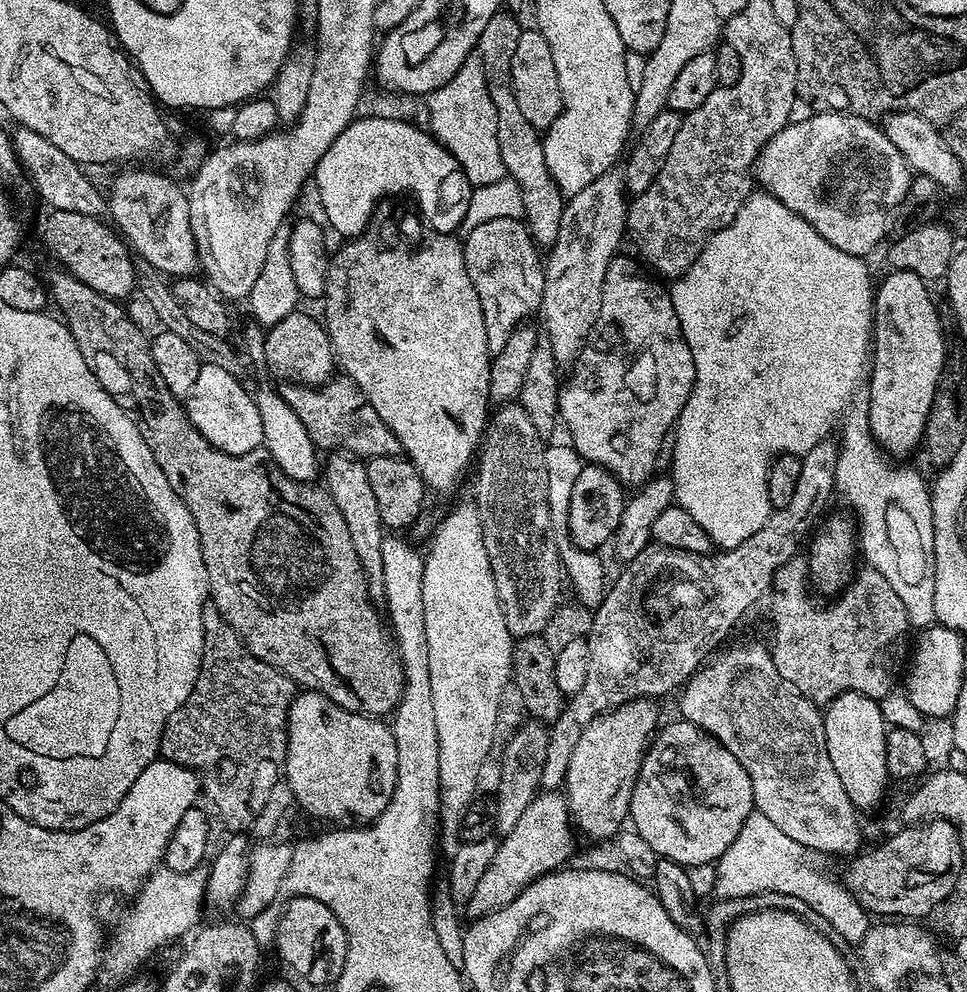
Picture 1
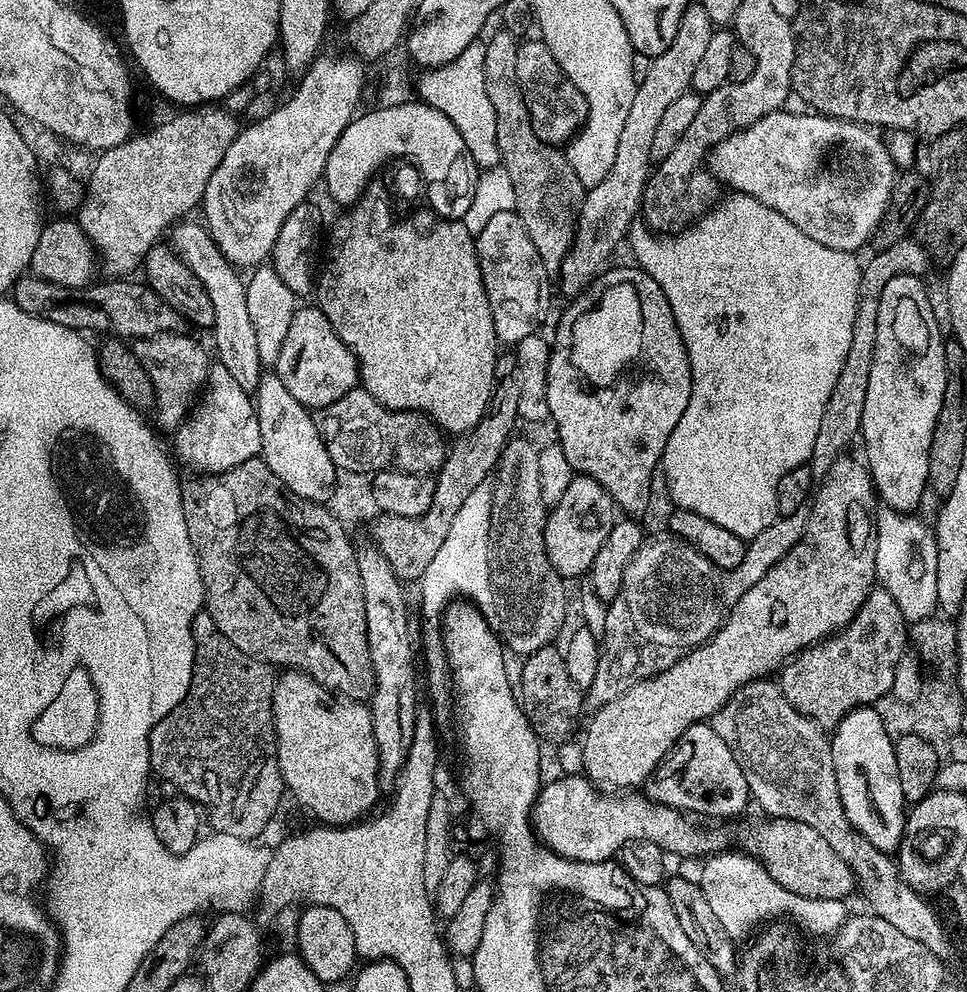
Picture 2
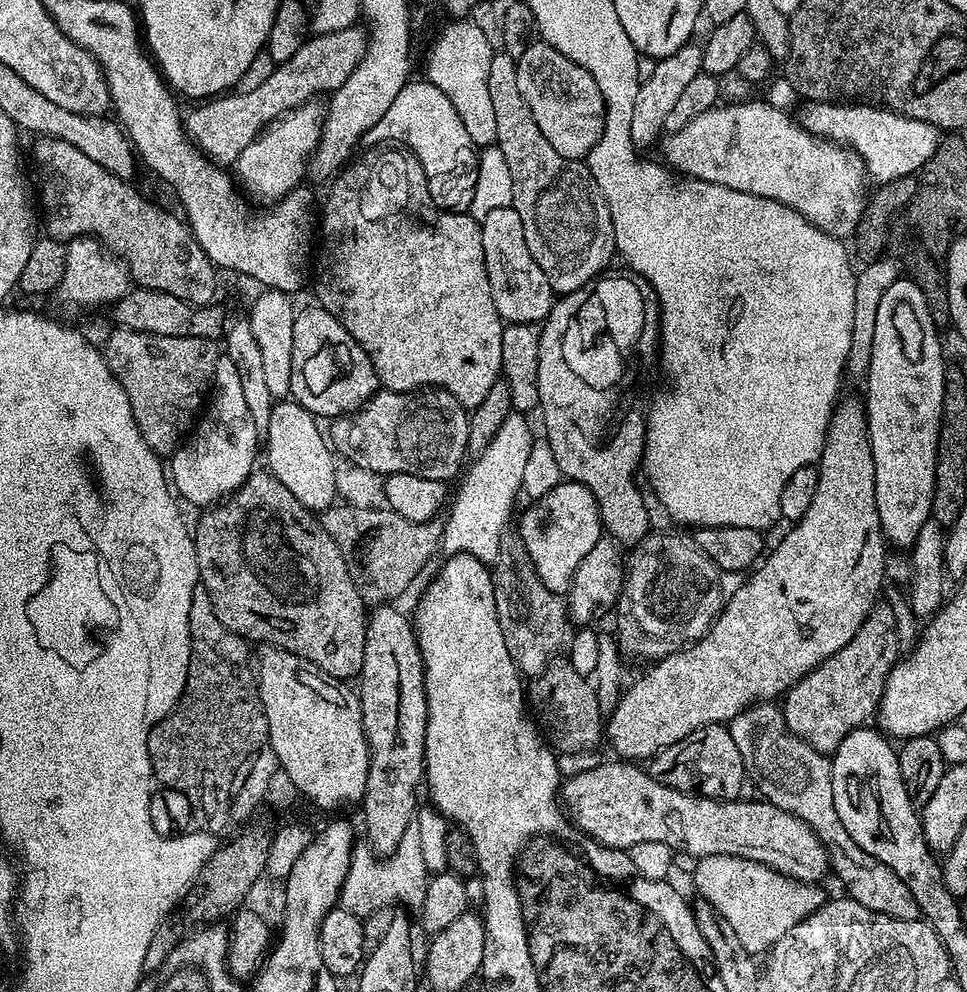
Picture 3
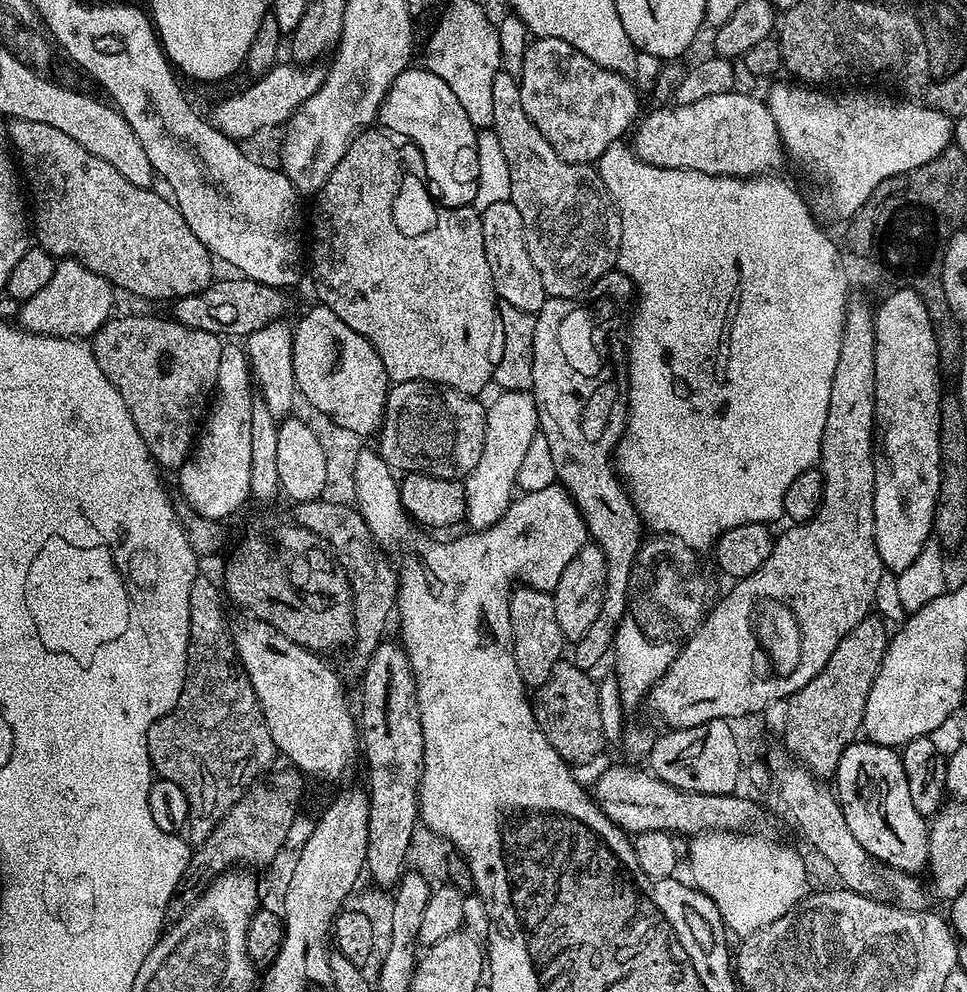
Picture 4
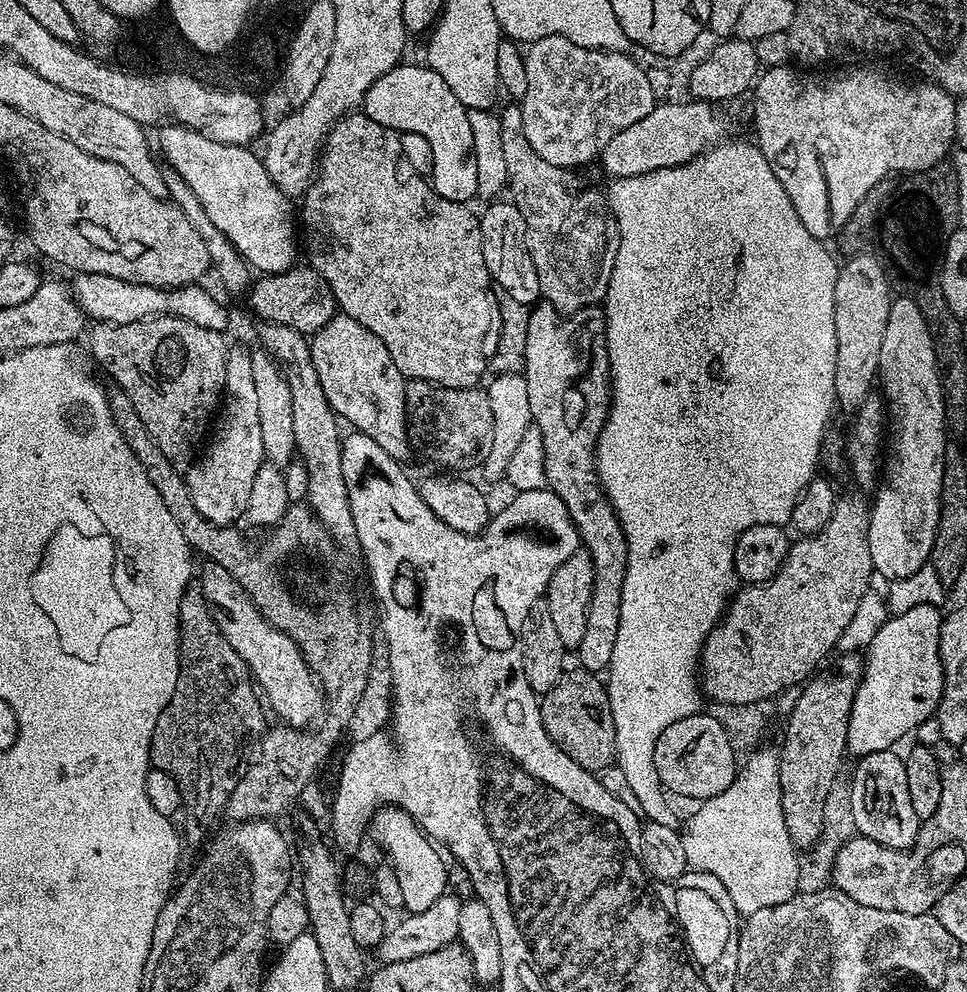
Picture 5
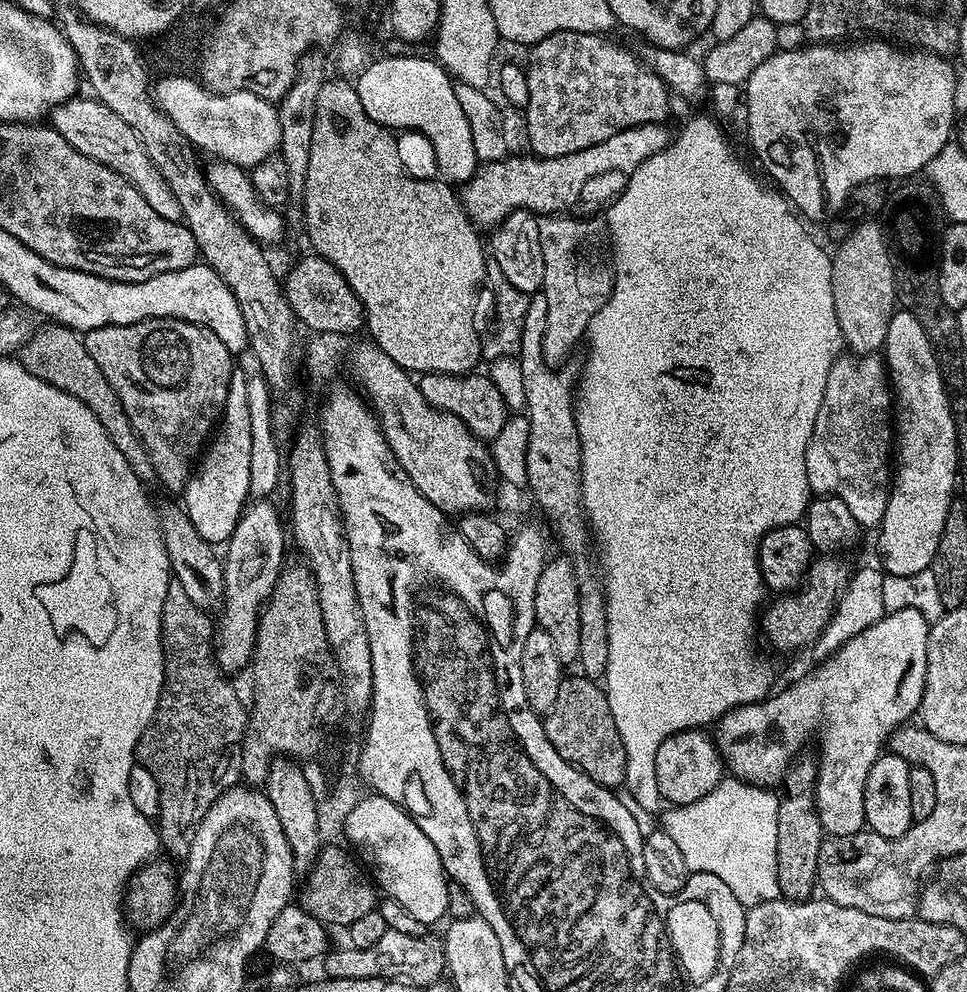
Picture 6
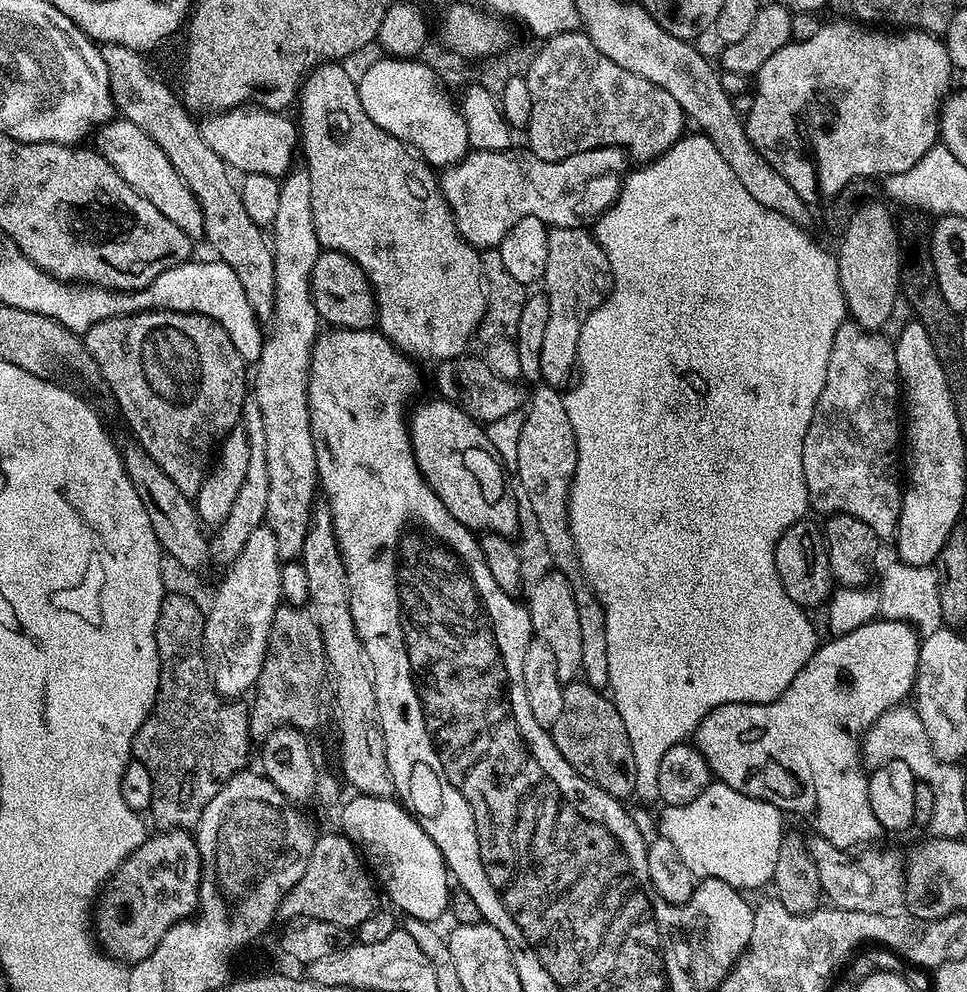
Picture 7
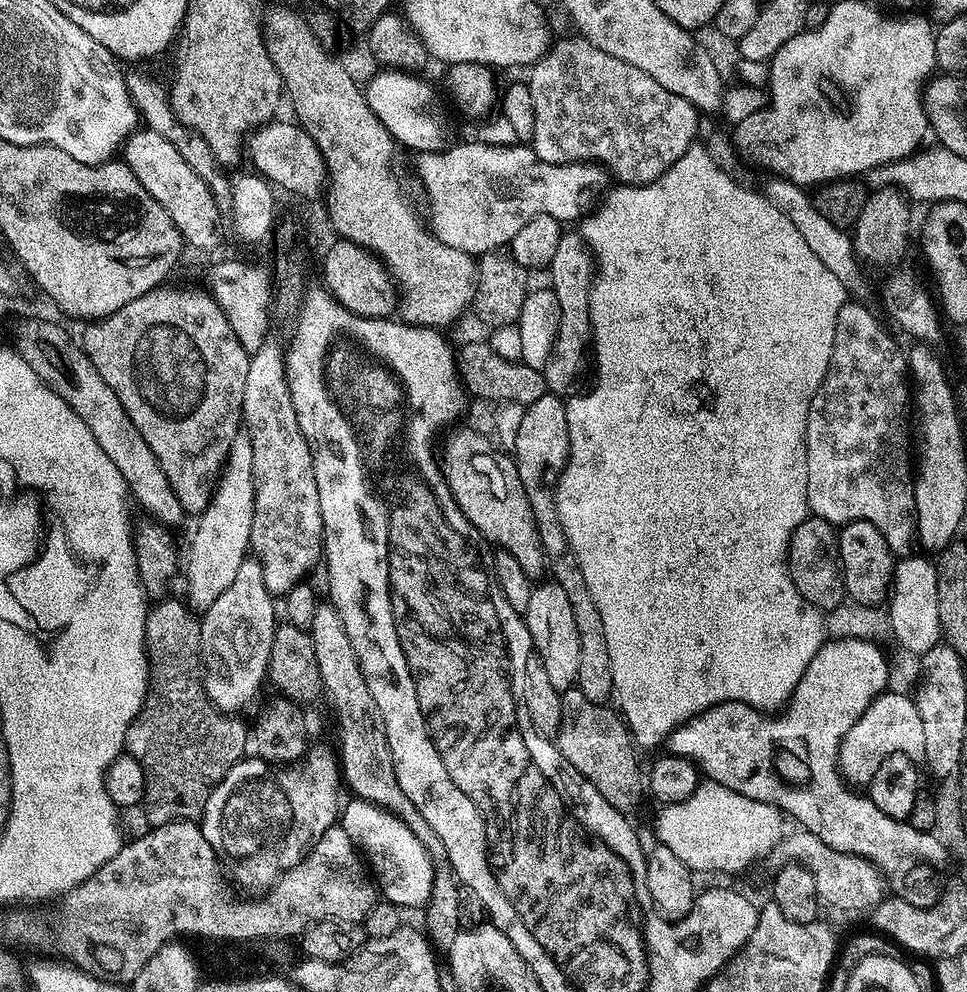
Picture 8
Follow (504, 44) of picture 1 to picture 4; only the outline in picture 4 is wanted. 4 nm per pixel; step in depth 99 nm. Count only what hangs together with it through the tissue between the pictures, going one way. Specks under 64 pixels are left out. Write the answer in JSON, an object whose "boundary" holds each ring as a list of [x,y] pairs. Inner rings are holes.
{"boundary":[[[503,70],[496,72],[492,97],[494,122],[491,130],[496,132],[510,168],[511,201],[514,206],[518,206],[518,214],[522,214],[530,262],[534,262],[534,270],[538,270],[538,278],[542,278],[542,286],[548,296],[575,300],[576,296],[582,295],[588,287],[598,282],[600,272],[604,272],[605,268],[617,267],[622,222],[616,212],[616,205],[608,195],[608,187],[602,182],[599,171],[592,164],[566,162],[552,149],[552,144],[546,142],[542,130],[534,126],[534,122],[526,114],[526,109],[522,107],[520,81],[517,77]]]}

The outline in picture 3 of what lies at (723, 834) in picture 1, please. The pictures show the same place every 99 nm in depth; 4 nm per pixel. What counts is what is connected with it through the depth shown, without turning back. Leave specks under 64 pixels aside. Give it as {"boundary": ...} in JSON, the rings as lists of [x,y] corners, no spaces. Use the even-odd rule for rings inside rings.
{"boundary":[[[707,724],[686,738],[663,748],[650,761],[652,777],[679,792],[708,796],[712,800],[735,800],[746,784],[746,769],[734,738],[722,724]]]}

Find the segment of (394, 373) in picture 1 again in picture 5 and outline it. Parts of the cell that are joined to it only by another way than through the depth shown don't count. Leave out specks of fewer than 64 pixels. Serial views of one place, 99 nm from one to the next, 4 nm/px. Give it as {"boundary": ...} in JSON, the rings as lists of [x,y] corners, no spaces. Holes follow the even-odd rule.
{"boundary":[[[353,110],[341,115],[328,129],[328,137],[320,153],[318,167],[312,184],[302,197],[304,203],[304,224],[302,220],[302,236],[308,239],[308,256],[311,267],[318,270],[330,286],[336,298],[339,311],[345,316],[354,318],[370,334],[382,338],[382,346],[394,358],[394,366],[408,380],[425,380],[427,384],[435,384],[441,388],[474,388],[481,383],[480,375],[486,372],[486,348],[484,339],[488,336],[488,327],[494,324],[494,296],[488,293],[490,277],[486,258],[482,254],[482,230],[477,213],[468,209],[467,203],[459,200],[447,200],[433,190],[427,179],[423,180],[418,173],[412,172],[408,164],[404,164],[404,144],[401,133],[392,128],[374,122],[374,118],[365,116],[363,111]]]}

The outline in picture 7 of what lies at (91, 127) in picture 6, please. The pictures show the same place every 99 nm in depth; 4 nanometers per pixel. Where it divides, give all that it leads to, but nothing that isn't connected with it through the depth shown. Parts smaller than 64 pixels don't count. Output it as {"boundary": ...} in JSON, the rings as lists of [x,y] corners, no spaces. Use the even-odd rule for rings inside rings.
{"boundary":[[[113,118],[108,123],[99,125],[95,129],[95,136],[95,151],[106,158],[106,162],[110,162],[110,166],[114,166],[114,170],[118,170],[118,174],[126,178],[128,185],[138,190],[138,194],[142,194],[146,202],[154,202],[159,212],[166,214],[166,218],[170,218],[170,222],[174,222],[174,226],[178,226],[178,230],[182,230],[187,236],[203,237],[204,215],[194,194],[188,189],[188,183],[181,178],[178,170],[170,166],[170,158],[166,158],[164,151],[147,134],[138,130],[134,122]]]}

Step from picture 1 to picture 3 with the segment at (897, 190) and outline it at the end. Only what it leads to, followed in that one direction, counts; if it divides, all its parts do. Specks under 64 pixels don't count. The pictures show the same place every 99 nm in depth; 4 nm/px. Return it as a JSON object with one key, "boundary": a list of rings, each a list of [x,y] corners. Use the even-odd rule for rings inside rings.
{"boundary":[[[752,100],[749,104],[723,104],[690,118],[682,130],[668,132],[658,144],[664,155],[663,163],[694,180],[705,180],[707,184],[726,186],[730,190],[742,190],[746,194],[782,202],[802,214],[827,236],[855,237],[866,203],[866,173],[861,161],[847,147],[812,136],[793,117],[791,120],[782,109],[772,104],[763,104],[760,100]]]}

